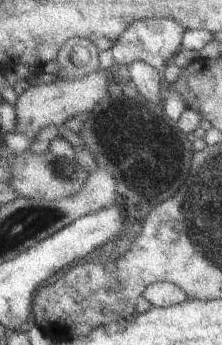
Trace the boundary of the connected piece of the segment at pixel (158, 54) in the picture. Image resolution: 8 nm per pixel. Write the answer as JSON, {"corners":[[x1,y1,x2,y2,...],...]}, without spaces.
{"corners":[[162,17,138,19,131,22,109,48,114,67,124,69,133,62,141,62,161,72,179,51,180,39,184,31,185,29,181,26]]}

